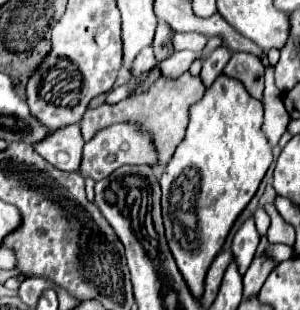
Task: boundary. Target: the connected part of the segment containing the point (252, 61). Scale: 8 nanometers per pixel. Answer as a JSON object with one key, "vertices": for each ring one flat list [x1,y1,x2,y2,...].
{"vertices":[[235,52,225,66,225,74,231,78,237,78,245,84,251,96,261,100,263,92,263,62,255,54,245,54,245,52]]}

